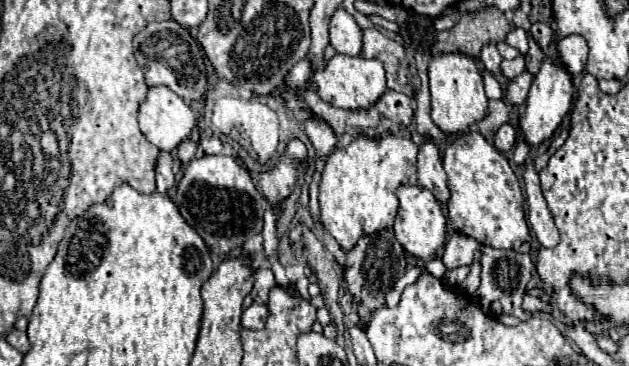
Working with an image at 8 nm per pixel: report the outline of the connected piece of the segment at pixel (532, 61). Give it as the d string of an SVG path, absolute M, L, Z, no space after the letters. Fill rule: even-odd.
M528 35L528 43L530 43L530 49L528 49L528 53L526 53L526 69L528 69L532 75L536 75L538 69L540 69L542 59L544 59L544 53L542 53L542 49L536 45L536 41L534 41L530 35Z

